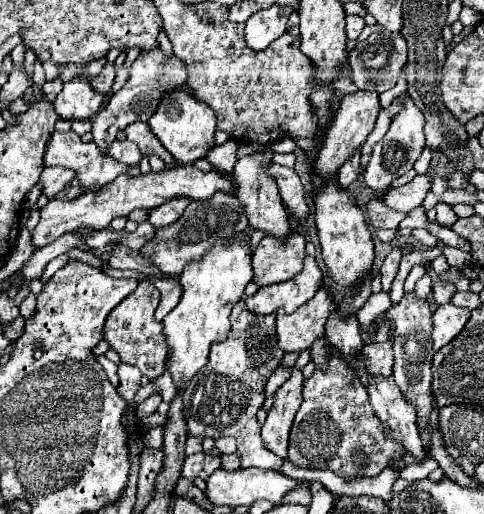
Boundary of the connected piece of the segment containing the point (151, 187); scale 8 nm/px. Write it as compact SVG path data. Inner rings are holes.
M174 166L162 172L150 172L146 176L118 176L114 182L106 184L100 188L100 192L86 192L78 200L72 202L62 202L62 200L50 200L42 208L42 218L38 226L32 230L32 246L42 248L56 238L60 238L64 232L74 232L78 228L96 228L102 230L106 228L114 218L118 216L128 216L136 208L152 210L160 204L166 204L172 198L190 198L190 200L208 200L216 192L226 192L234 194L236 186L226 174L212 170L212 172L202 172L194 166Z

